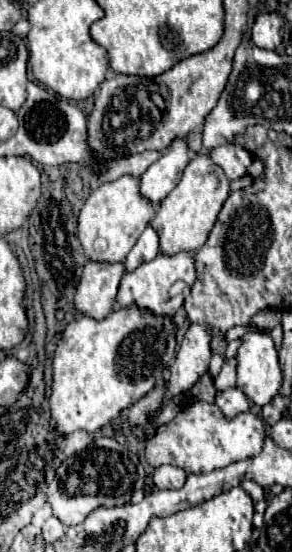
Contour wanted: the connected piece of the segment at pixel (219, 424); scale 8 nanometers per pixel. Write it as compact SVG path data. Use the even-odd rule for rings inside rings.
M195 401L181 409L175 419L161 425L151 441L147 441L145 457L151 467L175 465L187 473L209 473L231 465L233 461L243 461L261 453L265 439L265 425L255 415L237 415L235 419L225 419L217 405L205 401Z

